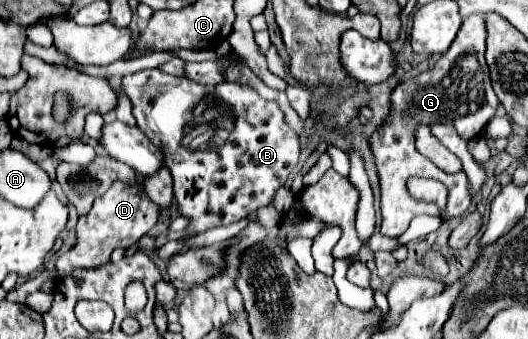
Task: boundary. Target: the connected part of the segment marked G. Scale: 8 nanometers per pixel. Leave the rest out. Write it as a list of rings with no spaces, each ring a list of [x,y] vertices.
[[[467,17],[443,57],[433,65],[433,69],[415,75],[399,83],[391,93],[389,115],[383,125],[373,131],[371,147],[375,153],[379,185],[381,185],[381,225],[380,232],[387,237],[399,237],[405,233],[407,225],[417,215],[437,215],[439,209],[435,203],[417,201],[407,189],[409,177],[425,177],[441,181],[449,189],[449,217],[461,217],[471,207],[469,183],[464,171],[447,174],[441,171],[429,159],[415,151],[415,125],[435,125],[449,123],[461,137],[479,137],[485,125],[497,111],[499,101],[495,103],[495,93],[491,89],[489,69],[485,65],[485,25],[483,17]]]

